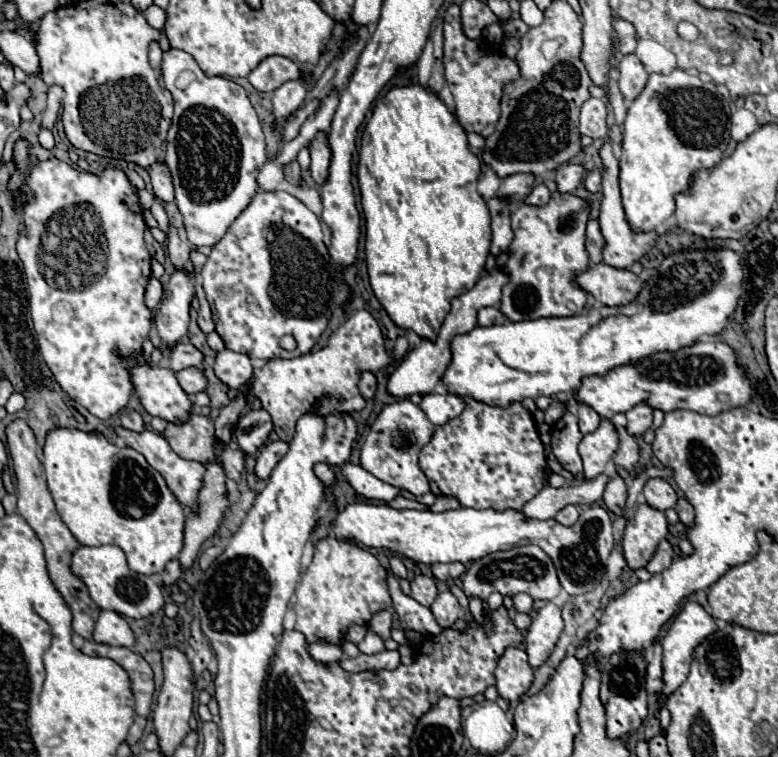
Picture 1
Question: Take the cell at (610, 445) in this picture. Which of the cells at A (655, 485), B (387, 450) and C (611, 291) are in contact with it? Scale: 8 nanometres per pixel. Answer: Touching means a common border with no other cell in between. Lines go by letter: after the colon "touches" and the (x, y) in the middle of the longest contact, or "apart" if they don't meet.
A: apart
B: apart
C: apart

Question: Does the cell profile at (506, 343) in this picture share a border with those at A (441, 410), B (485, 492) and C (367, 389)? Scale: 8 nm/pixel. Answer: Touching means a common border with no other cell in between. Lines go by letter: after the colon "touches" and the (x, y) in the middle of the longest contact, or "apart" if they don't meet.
A: touches (456, 395)
B: touches (490, 405)
C: apart

